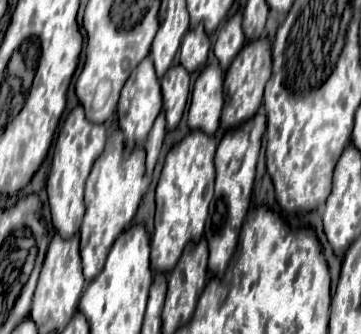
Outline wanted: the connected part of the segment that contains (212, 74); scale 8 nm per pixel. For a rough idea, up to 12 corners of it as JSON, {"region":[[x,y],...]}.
{"region":[[207,65],[195,81],[187,123],[215,135],[223,71]]}

